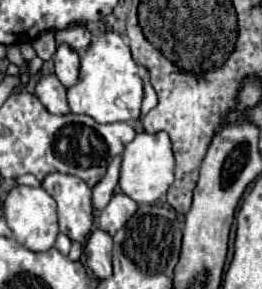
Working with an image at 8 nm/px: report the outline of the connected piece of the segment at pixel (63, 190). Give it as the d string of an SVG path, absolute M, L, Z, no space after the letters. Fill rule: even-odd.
M48 174L42 188L58 202L58 224L60 232L84 244L92 230L92 190L88 184L70 174Z

